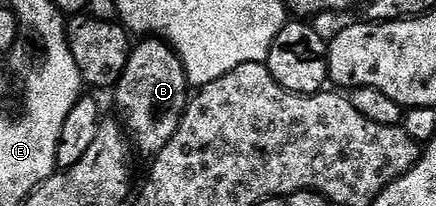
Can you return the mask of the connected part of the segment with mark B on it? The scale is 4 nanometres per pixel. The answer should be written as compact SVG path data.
M145 38L141 45L134 47L129 53L129 61L121 75L121 81L115 85L117 92L117 112L125 119L124 131L131 141L132 147L141 152L156 154L161 152L171 138L179 130L181 120L185 117L185 109L188 108L191 99L191 85L189 75L185 73L185 67L181 59L177 57L177 48L170 46L161 38Z

